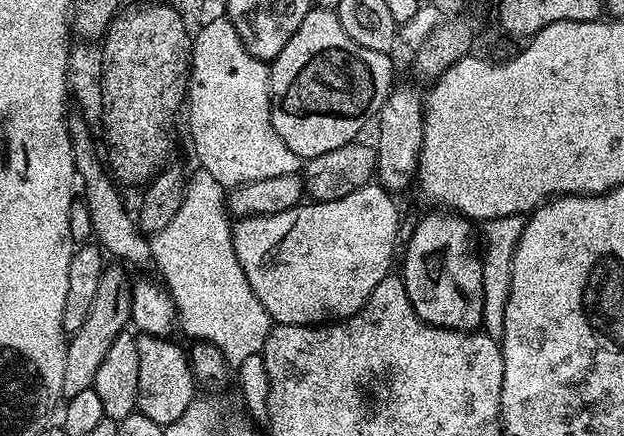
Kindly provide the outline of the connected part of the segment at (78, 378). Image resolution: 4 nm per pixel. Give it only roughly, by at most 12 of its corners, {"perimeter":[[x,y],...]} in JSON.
{"perimeter":[[102,271],[88,320],[69,335],[63,399],[93,387],[131,325],[132,279]]}

